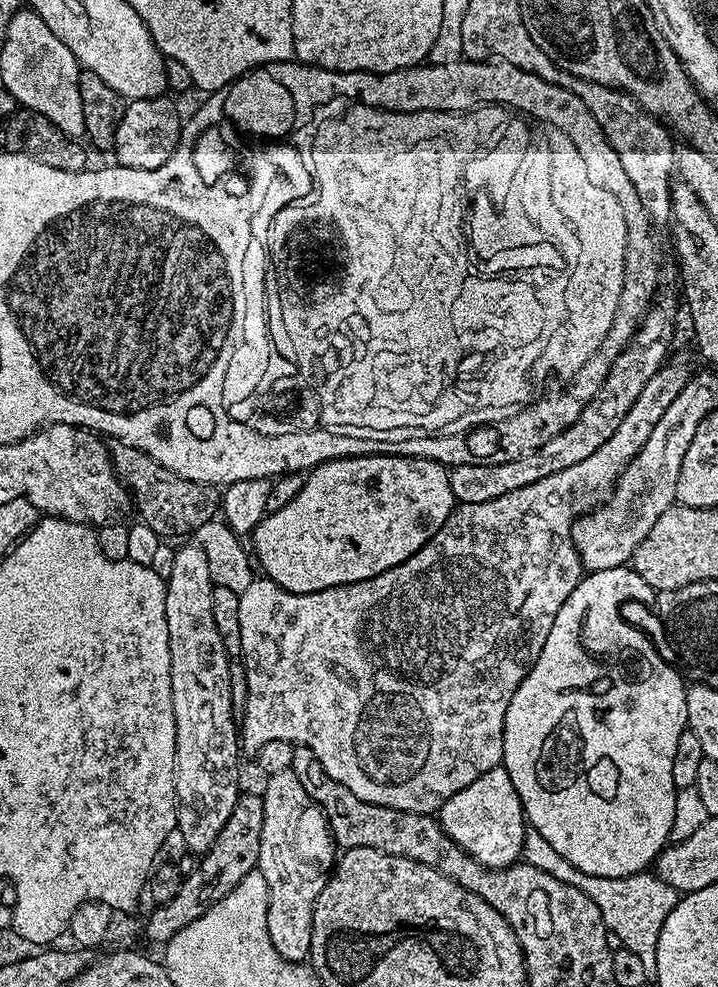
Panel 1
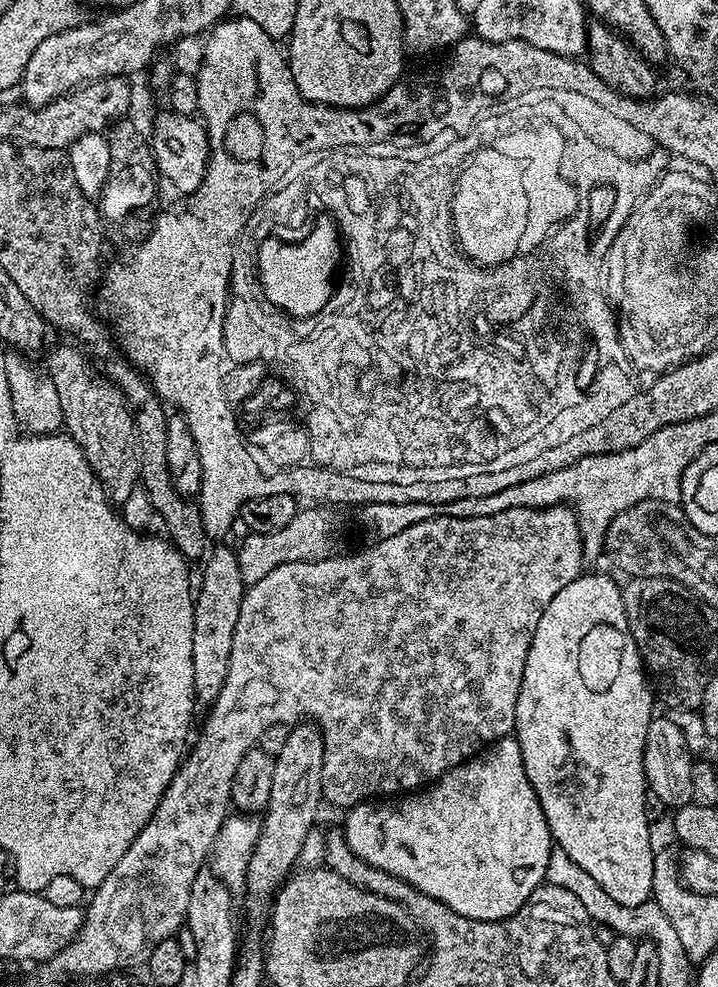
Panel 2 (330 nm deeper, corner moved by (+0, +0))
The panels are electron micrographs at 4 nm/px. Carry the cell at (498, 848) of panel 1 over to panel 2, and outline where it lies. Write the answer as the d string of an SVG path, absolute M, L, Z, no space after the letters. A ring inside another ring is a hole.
M515 735L503 736L495 744L483 749L479 754L472 757L464 763L454 766L445 776L441 776L435 784L427 789L417 790L411 794L405 795L404 800L384 821L380 824L380 829L372 828L368 832L368 807L367 803L355 805L347 813L348 821L342 825L344 837L348 840L348 845L352 851L352 856L358 858L361 856L364 860L369 860L376 868L381 868L384 872L389 872L392 876L397 876L400 880L405 880L408 884L413 884L425 897L440 900L448 908L458 914L462 914L471 920L505 920L507 916L513 916L514 913L523 906L530 898L539 884L545 883L544 875L546 866L550 862L550 854L554 847L552 831L548 829L548 823L544 817L542 806L532 789L530 778L526 778L526 766L522 762L522 750L520 743L517 742Z

